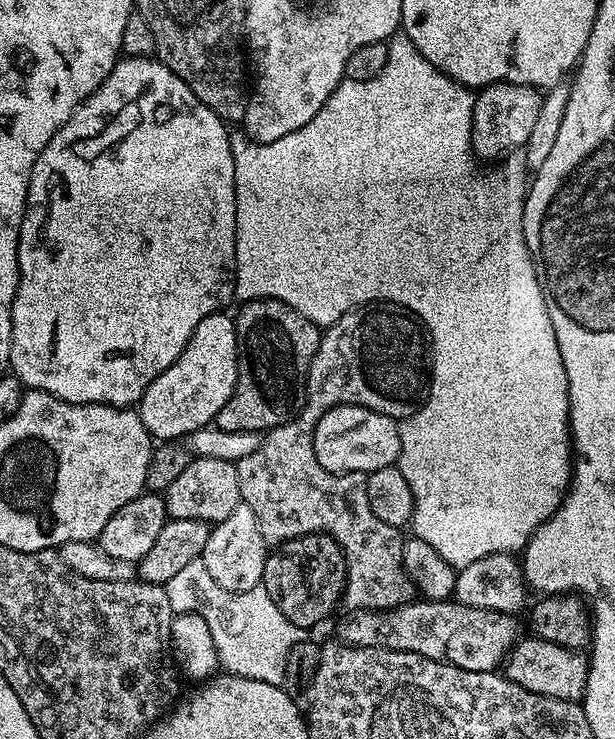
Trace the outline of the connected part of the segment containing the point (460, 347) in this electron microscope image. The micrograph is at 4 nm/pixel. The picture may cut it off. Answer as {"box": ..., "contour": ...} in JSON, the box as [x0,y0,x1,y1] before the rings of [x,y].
{"box":[232,34,574,569],"contour":[[[400,34],[388,44],[386,66],[369,80],[345,78],[326,98],[322,110],[294,134],[269,144],[257,144],[247,135],[232,136],[234,186],[236,187],[236,295],[240,302],[280,300],[298,310],[310,322],[327,326],[338,322],[352,308],[362,304],[398,304],[419,316],[430,337],[430,391],[426,402],[412,416],[399,421],[402,450],[398,467],[402,478],[414,494],[414,510],[410,521],[412,536],[422,538],[442,554],[454,569],[470,566],[486,554],[519,553],[536,529],[556,513],[570,483],[574,453],[568,426],[568,379],[562,366],[562,354],[554,338],[554,326],[546,310],[544,295],[532,265],[532,255],[524,237],[524,199],[528,197],[530,172],[525,157],[512,154],[501,159],[498,166],[479,172],[472,151],[472,115],[476,101],[473,89],[451,80]]]}

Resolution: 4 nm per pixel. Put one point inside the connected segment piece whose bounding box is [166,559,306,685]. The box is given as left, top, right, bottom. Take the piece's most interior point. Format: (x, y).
(253, 638)

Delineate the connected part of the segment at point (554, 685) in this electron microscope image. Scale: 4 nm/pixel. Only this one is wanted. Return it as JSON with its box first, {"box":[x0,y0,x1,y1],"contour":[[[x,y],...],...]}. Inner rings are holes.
{"box":[502,639,588,701],"contour":[[[517,639],[516,645],[512,647],[502,665],[503,675],[507,676],[510,682],[522,686],[522,690],[530,690],[546,698],[583,701],[588,677],[588,656],[583,651],[563,648],[554,642],[527,639]]]}

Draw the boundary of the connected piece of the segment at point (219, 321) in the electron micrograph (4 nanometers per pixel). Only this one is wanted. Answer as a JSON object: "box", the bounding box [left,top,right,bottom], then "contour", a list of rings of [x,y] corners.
{"box":[138,310,238,442],"contour":[[[221,310],[202,318],[190,334],[190,342],[178,358],[142,394],[138,411],[146,430],[157,441],[176,442],[199,428],[209,427],[236,393],[238,382],[238,334],[236,321]]]}

